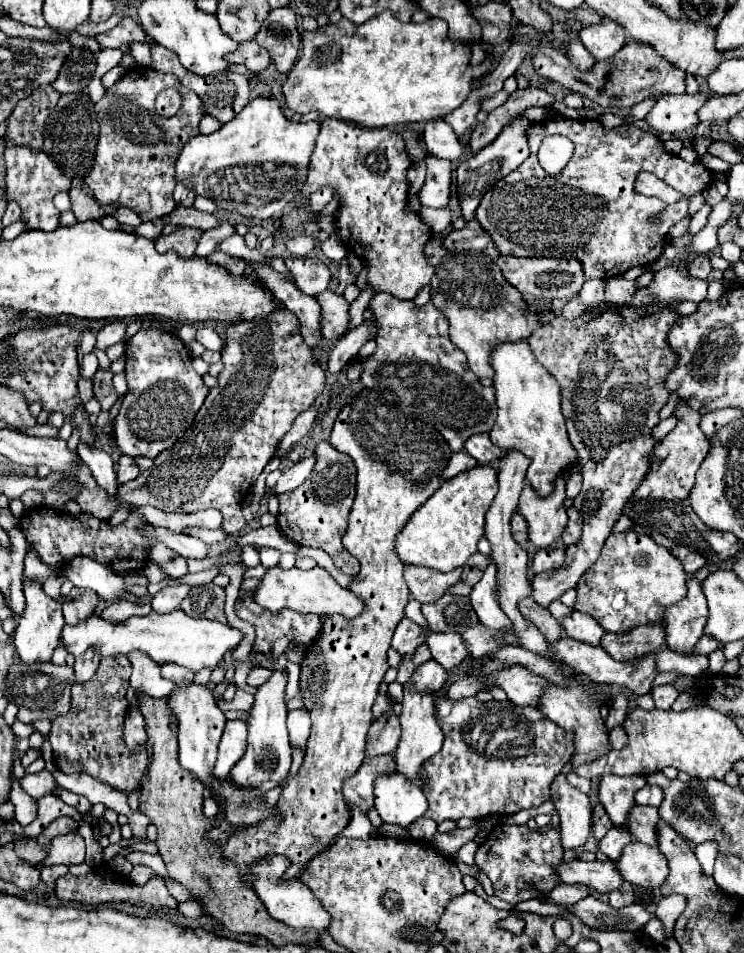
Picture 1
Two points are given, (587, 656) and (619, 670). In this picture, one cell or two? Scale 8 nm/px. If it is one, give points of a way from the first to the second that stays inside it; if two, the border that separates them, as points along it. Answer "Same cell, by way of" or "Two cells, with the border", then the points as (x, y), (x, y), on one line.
Same cell, by way of (603, 663)

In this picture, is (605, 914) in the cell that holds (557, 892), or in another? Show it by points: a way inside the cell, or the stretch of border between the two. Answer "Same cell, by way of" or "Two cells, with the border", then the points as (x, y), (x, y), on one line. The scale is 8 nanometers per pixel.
Two cells, with the border (566, 904), (578, 903), (578, 901), (581, 901), (582, 899), (591, 896)

